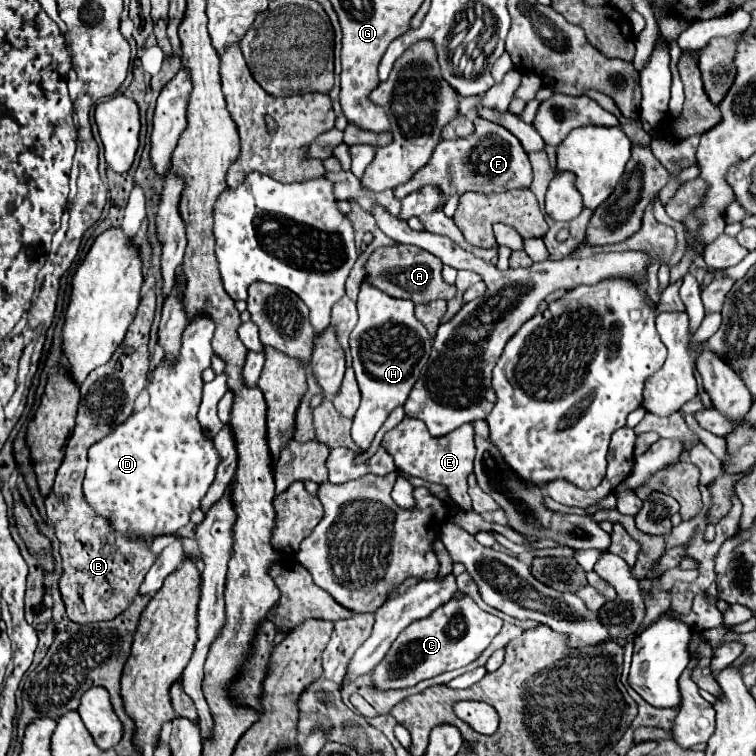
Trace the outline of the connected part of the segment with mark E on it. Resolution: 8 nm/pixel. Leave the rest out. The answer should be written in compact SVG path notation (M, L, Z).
M404 418L394 430L386 432L384 436L384 446L392 454L394 464L398 470L424 478L428 482L438 482L444 484L452 496L452 500L462 508L462 510L472 510L472 502L468 496L468 476L474 470L474 456L476 456L476 444L474 444L474 426L464 424L450 432L448 436L434 438L430 436L426 424L418 422L416 418Z

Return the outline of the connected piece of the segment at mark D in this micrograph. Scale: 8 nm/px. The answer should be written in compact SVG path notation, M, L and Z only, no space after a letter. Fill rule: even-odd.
M206 312L196 314L188 320L178 356L174 360L162 360L146 380L150 402L144 410L132 412L126 422L114 426L102 440L88 448L88 468L82 482L84 500L102 518L108 520L114 532L126 534L134 542L152 542L154 538L176 534L190 522L192 510L200 508L210 484L216 478L216 468L222 458L214 448L214 442L204 436L204 430L196 418L202 398L202 372L210 368L214 336L214 322Z

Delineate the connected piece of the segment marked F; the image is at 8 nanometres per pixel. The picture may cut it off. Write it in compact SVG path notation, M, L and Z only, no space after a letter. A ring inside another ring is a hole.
M474 118L474 134L462 140L442 140L428 160L426 168L420 168L406 184L398 186L394 194L398 198L408 196L414 190L420 190L426 184L438 186L446 190L446 196L464 194L464 192L502 192L518 186L530 186L532 166L528 162L528 154L524 152L520 140L502 128L496 122Z

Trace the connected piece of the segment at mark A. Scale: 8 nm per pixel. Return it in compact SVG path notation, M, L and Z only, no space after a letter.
M394 244L386 248L376 248L366 262L366 276L376 288L394 296L408 298L414 304L426 304L432 300L450 300L456 294L456 284L446 284L442 278L442 260L418 246Z

